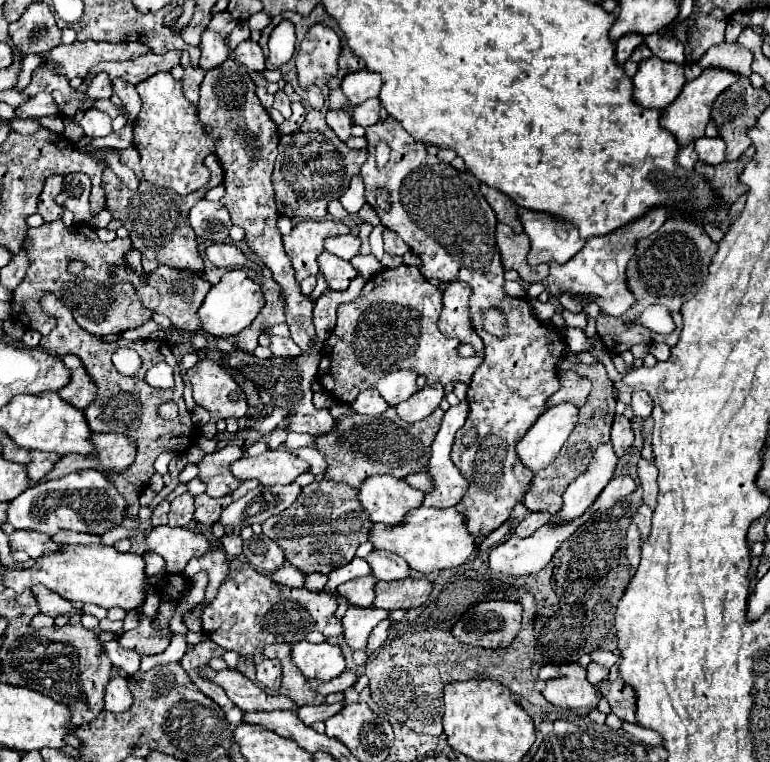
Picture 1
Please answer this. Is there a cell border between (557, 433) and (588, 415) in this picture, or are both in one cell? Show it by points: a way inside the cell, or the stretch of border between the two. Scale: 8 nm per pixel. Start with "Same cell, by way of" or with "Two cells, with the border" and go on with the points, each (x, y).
Two cells, with the border (534, 475), (548, 468), (551, 462), (557, 458), (563, 444), (569, 439), (573, 428), (576, 428), (578, 409)

